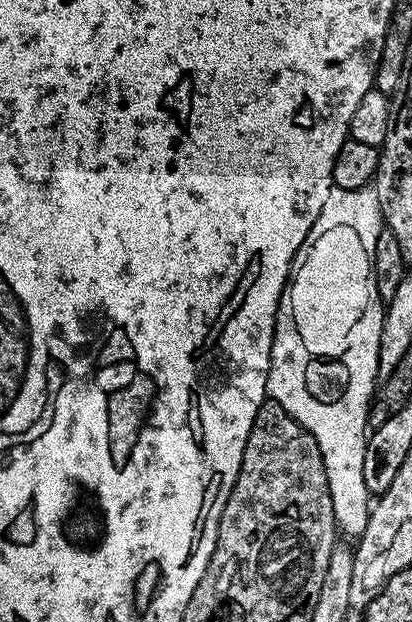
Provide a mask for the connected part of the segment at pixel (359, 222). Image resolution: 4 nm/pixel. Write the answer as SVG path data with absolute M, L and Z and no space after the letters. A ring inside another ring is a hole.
M374 186L357 189L335 187L329 197L325 197L325 205L313 229L309 229L299 252L295 254L289 286L279 299L267 374L269 398L277 401L277 405L281 405L281 409L285 409L285 413L294 417L317 441L325 461L329 497L333 497L335 526L342 534L344 531L352 537L365 533L372 509L363 470L368 437L367 414L377 391L378 345L381 344L385 303L377 293L371 255L384 227Z

